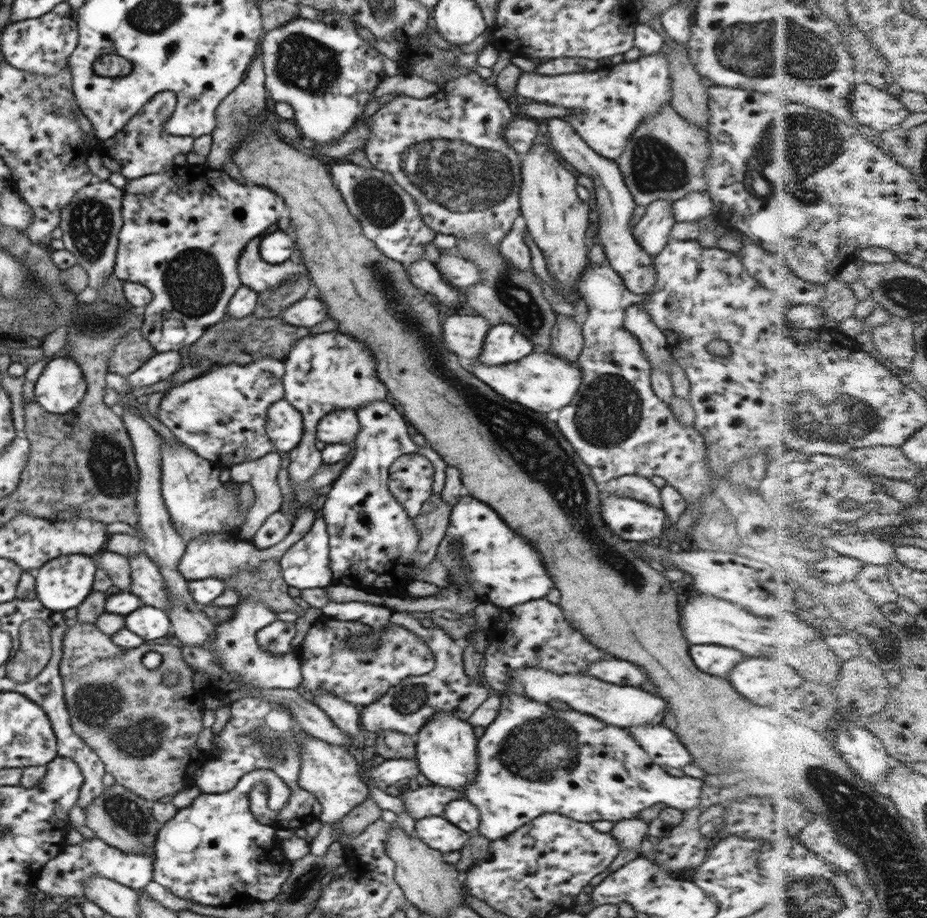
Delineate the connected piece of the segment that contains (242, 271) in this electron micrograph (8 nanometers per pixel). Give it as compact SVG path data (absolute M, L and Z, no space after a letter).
M263 235L250 240L238 259L237 269L244 286L261 294L280 286L295 274L309 274L297 245L288 260L280 264L270 264L260 256L259 249L262 239Z

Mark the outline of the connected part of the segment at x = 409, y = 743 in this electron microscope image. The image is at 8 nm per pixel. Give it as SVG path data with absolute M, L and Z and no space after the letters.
M378 731L376 735L377 753L384 759L414 759L416 749L414 738L409 734L396 731Z

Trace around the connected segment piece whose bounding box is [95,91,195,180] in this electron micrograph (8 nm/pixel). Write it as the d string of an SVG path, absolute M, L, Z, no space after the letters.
M162 91L154 95L146 105L129 118L127 125L109 139L99 142L96 152L110 173L122 174L128 180L135 180L148 174L162 174L174 168L174 156L191 152L193 136L174 136L163 129L163 124L174 112L177 96L172 91Z

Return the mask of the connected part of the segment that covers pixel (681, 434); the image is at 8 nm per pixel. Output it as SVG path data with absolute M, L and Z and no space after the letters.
M592 262L579 276L577 290L588 310L588 318L581 326L584 348L577 360L583 379L570 404L560 409L556 422L560 432L568 439L597 483L624 475L644 478L662 476L668 485L678 489L687 505L692 504L713 488L705 438L694 425L683 425L669 404L656 396L651 387L652 366L643 353L641 342L623 327L628 306L634 302L640 303L642 298L626 288L622 277L610 265Z

